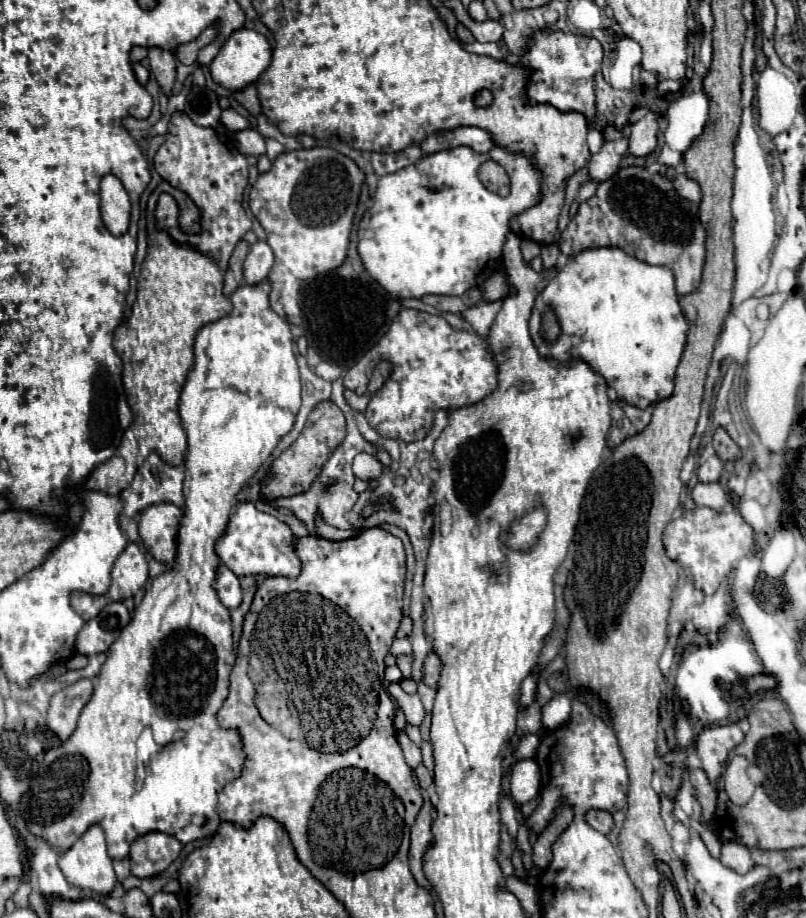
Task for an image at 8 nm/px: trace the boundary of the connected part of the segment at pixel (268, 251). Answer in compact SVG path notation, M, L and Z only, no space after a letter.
M256 241L244 261L244 279L254 285L268 277L274 263L274 251L266 241Z

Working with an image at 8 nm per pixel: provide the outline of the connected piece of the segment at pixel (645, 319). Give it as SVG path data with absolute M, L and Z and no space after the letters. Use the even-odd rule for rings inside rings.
M616 247L588 249L570 257L566 265L562 265L550 279L544 291L536 297L530 319L530 335L540 355L548 355L548 359L560 359L560 363L564 363L564 359L584 359L584 363L604 375L608 387L616 391L618 401L634 405L638 409L646 409L648 405L672 395L676 367L680 363L680 355L684 353L688 327L690 325L678 305L672 271L668 267L654 267L638 261L636 257L630 257L626 251L620 251ZM546 309L556 311L562 327L556 343L542 341L541 320Z

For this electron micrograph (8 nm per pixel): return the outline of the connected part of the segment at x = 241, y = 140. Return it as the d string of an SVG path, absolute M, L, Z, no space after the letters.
M253 128L244 129L244 131L238 131L235 134L236 145L238 145L238 151L242 155L254 155L254 157L260 157L266 153L266 147L264 147L264 137Z

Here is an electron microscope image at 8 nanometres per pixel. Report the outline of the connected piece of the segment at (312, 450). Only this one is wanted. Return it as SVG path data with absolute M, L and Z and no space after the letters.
M332 401L318 403L318 407L310 413L300 437L272 463L272 479L264 487L266 499L272 501L272 499L280 499L280 497L294 497L294 495L300 495L302 491L308 491L312 487L312 483L318 479L330 453L342 443L342 439L346 435L344 429L346 429L344 413Z

